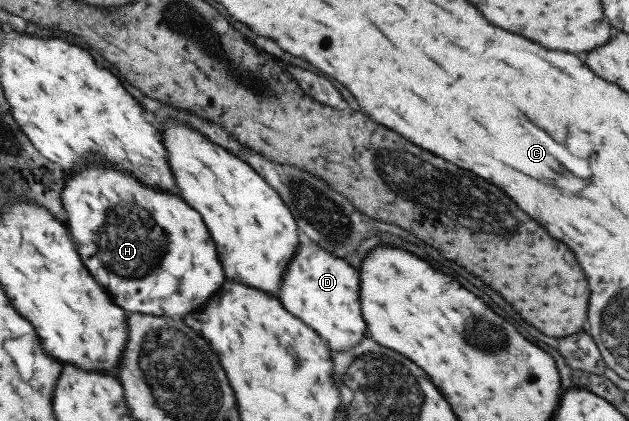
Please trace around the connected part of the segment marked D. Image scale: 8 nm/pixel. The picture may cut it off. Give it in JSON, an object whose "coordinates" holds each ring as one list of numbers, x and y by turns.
{"coordinates":[[301,244,287,265,285,277,279,285,278,297,291,314,316,330,333,352,351,351,369,334,365,316,361,314,359,288,361,280,357,268,319,244]]}

